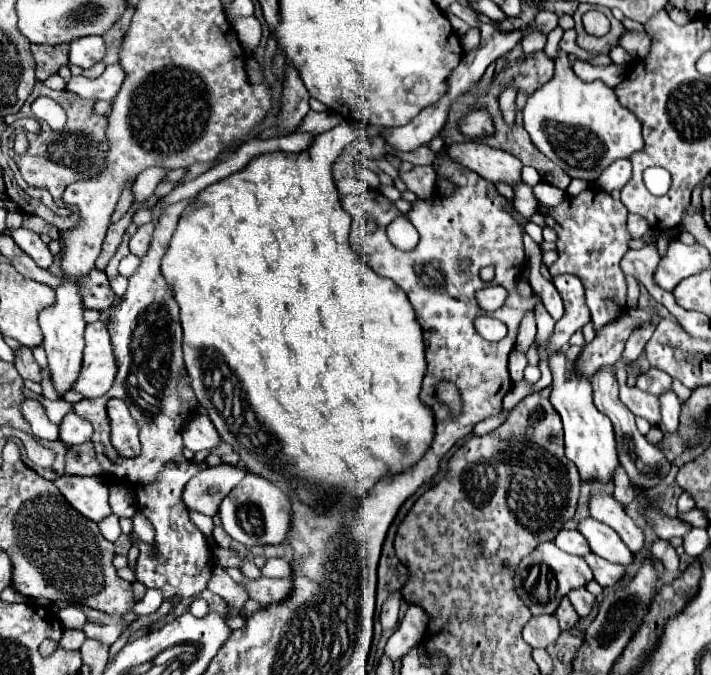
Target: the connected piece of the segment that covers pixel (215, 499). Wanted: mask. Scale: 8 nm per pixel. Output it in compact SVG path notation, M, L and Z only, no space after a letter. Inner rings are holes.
M226 463L200 469L194 479L186 483L184 503L188 509L212 517L218 511L218 505L222 503L224 495L228 495L228 491L232 491L232 487L236 487L242 477L242 467L232 467Z

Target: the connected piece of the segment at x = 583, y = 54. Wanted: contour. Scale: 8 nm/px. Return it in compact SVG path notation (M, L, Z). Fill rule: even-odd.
M570 29L570 31L564 31L564 37L560 41L560 49L568 55L574 55L574 57L580 57L584 61L592 61L596 59L598 55L596 53L590 53L586 49L582 49L578 43L576 43L576 29Z

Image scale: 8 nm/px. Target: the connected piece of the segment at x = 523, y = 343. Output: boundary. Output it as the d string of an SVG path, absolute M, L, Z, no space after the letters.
M528 311L520 323L520 331L518 331L518 341L516 347L522 351L528 351L528 347L532 345L536 337L536 323L534 323L534 311Z

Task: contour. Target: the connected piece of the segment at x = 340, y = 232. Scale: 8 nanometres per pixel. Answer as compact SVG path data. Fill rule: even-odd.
M342 121L340 125L314 135L310 147L302 153L262 153L254 155L244 169L202 189L180 217L172 243L162 259L162 277L170 285L180 305L180 323L184 329L184 361L192 389L204 413L212 419L220 437L234 447L240 461L264 479L286 487L310 507L320 507L326 493L346 493L362 499L368 489L388 473L400 473L412 467L428 449L434 435L434 417L420 401L422 377L426 371L422 329L416 323L412 305L404 291L386 277L376 275L350 245L350 215L342 209L338 189L332 177L332 165L342 149L362 135L360 125Z

